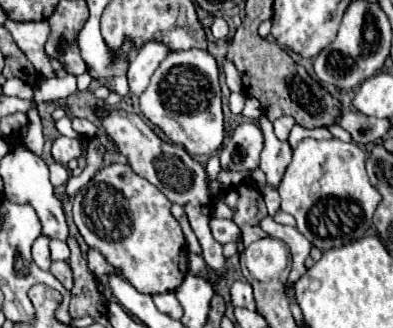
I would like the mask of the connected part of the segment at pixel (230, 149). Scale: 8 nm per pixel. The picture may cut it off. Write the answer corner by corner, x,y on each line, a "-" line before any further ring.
245,121
233,131
231,139
221,149
221,169
223,171
255,169
259,165
261,149
263,149
261,129
255,123

